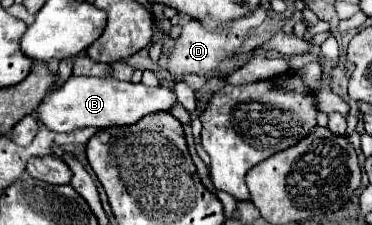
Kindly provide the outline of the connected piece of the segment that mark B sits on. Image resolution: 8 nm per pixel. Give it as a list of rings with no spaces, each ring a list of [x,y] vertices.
[[[70,76],[62,86],[50,90],[40,106],[36,108],[38,120],[52,132],[72,132],[78,128],[110,128],[110,126],[126,126],[134,124],[146,114],[154,114],[158,110],[170,112],[176,102],[176,94],[166,86],[148,88],[144,84],[118,82],[114,78],[94,78],[94,76]]]

